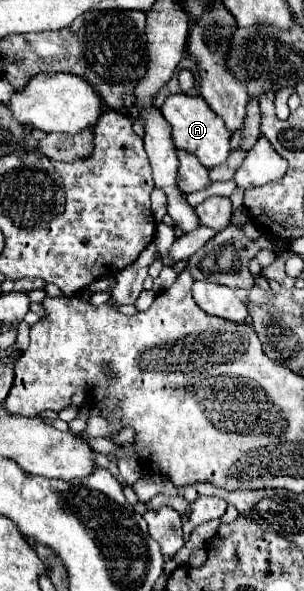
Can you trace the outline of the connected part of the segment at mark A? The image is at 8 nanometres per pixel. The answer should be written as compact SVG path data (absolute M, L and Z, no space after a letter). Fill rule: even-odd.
M172 94L166 98L160 112L166 118L166 122L172 126L172 140L176 148L196 154L206 168L214 168L226 162L230 154L230 130L226 128L224 120L218 114L214 114L210 106L206 106L206 102L200 96Z

